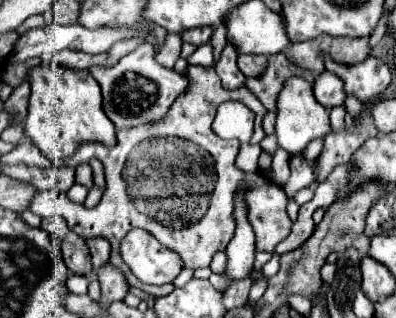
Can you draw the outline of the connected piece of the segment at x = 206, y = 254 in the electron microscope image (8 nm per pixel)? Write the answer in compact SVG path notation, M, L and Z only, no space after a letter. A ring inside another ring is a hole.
M188 66L184 76L188 78L188 88L174 100L168 114L156 122L146 122L136 128L122 128L116 132L116 144L108 146L98 142L82 142L78 148L70 154L70 158L64 160L66 166L78 166L82 160L90 160L96 156L104 164L106 172L106 190L102 200L96 208L86 208L84 204L72 202L66 194L44 194L38 192L30 204L30 210L42 218L48 216L62 216L70 230L74 230L78 236L94 238L102 236L112 244L112 258L110 262L122 272L126 272L128 284L136 286L140 290L146 290L152 296L166 296L174 290L174 284L162 284L162 286L150 286L140 282L130 266L120 256L120 242L132 228L142 228L150 232L162 246L174 250L184 260L184 268L204 268L210 266L216 252L222 252L234 234L234 188L238 186L238 180L250 180L254 184L254 192L250 192L250 224L256 234L258 250L274 252L276 244L290 234L292 220L286 214L286 194L282 186L266 184L266 180L260 180L258 174L244 174L234 166L234 158L240 150L240 140L224 140L212 130L212 120L216 116L216 108L222 102L236 100L246 104L254 114L254 134L250 138L250 144L258 144L264 138L262 130L262 116L266 114L266 108L258 104L258 98L250 94L248 88L236 88L226 90L222 84L218 84L218 76L214 68L198 68ZM150 138L180 138L192 144L198 144L204 148L212 158L212 164L198 164L204 158L192 158L190 148L178 148L178 146L156 146L152 150L138 148L140 142Z

